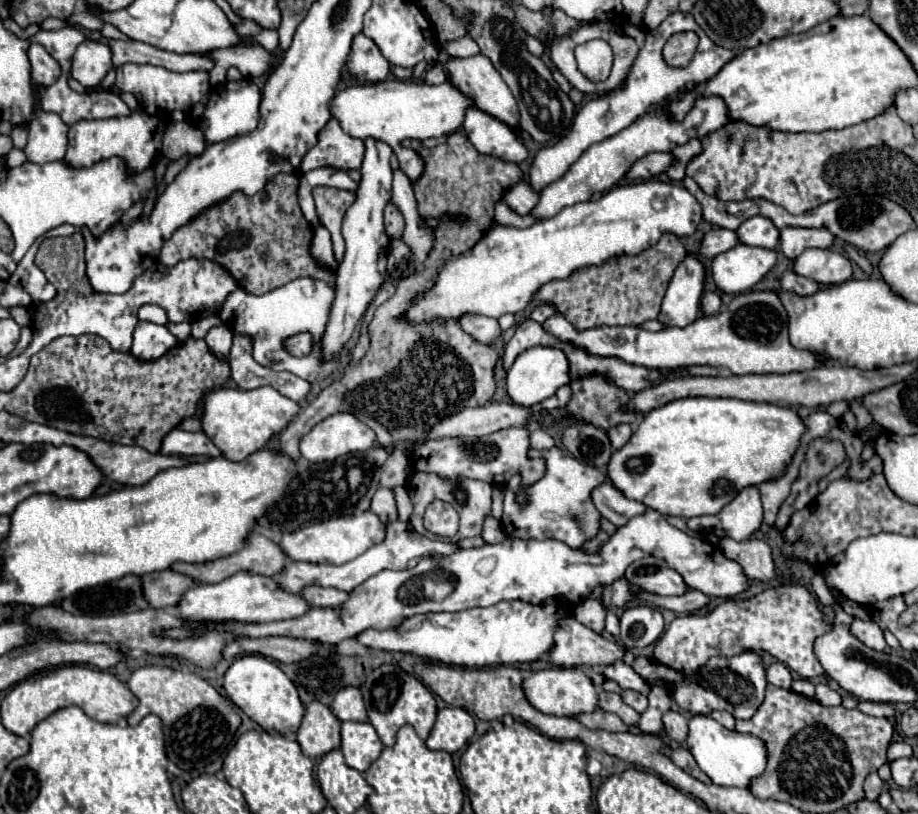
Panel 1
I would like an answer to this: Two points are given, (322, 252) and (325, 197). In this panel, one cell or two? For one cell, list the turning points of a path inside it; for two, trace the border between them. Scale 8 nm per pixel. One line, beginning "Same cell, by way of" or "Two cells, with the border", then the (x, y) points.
Two cells, with the border (321, 224), (330, 232), (334, 259), (339, 264)

